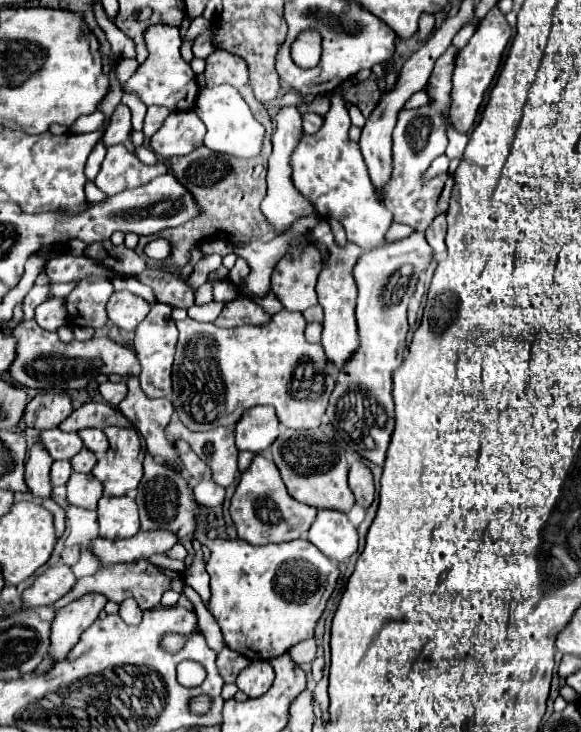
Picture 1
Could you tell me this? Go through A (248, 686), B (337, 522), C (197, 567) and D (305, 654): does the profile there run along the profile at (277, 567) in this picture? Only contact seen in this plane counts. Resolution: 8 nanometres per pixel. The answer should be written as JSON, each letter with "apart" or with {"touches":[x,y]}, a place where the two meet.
{"A":{"touches":[260,660]},"B":{"touches":[324,553]},"C":{"touches":[209,581]},"D":{"touches":[300,642]}}

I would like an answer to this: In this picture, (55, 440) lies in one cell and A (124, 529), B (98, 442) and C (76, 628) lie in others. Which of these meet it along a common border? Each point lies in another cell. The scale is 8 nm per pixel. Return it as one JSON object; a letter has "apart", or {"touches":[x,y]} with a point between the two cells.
{"A":"apart","B":{"touches":[80,438]},"C":"apart"}

